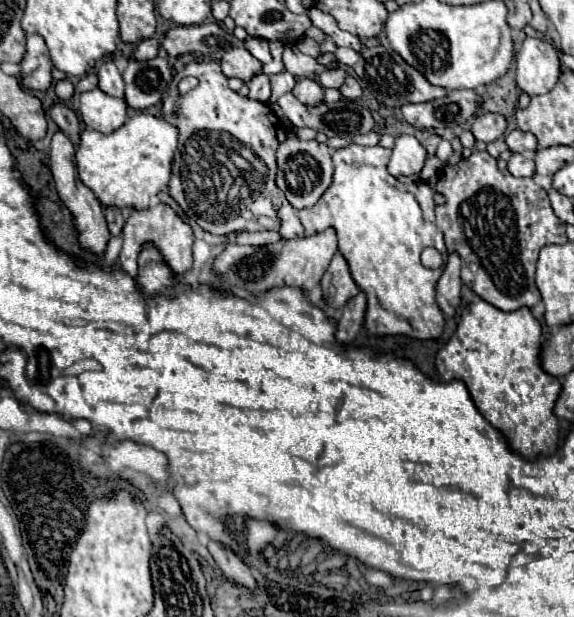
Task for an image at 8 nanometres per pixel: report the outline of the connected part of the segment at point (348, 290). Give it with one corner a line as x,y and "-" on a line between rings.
340,252
334,254
328,270
332,272
332,284
336,286
336,296
334,296
332,306
334,306
334,308
340,308
340,306
346,304
346,300
350,300
354,294
358,294
360,288
356,286
354,278
352,278
352,274
350,274
348,262
344,260
344,256
342,256

